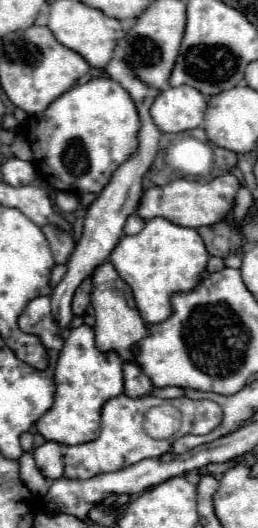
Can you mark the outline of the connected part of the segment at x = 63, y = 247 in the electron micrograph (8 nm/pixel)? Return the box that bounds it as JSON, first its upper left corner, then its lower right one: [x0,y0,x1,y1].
[43,225,75,265]

